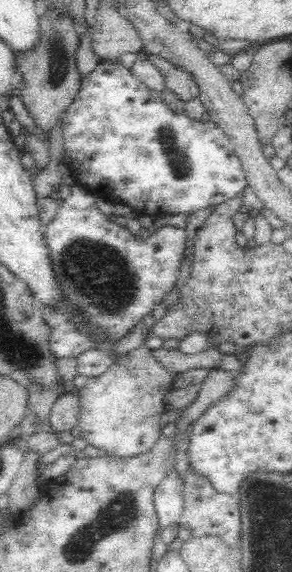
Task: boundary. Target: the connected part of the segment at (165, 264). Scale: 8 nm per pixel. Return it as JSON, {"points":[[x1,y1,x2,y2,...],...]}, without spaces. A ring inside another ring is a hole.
{"points":[[75,182,69,186,70,193,62,198,55,218,47,225,44,233,45,245,49,249,49,265,57,281,61,300,57,304,41,304,43,319,49,329,47,346,59,358,79,356,86,350,97,348,123,338,141,322,157,302,161,302,177,282,187,282,192,275,194,261,191,241,186,239,185,229,171,225,154,227,151,236,135,238,133,234,116,221,107,220,95,205,96,196],[185,253,191,253,191,260]]}

